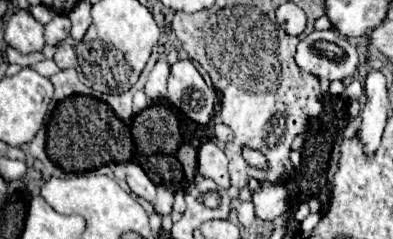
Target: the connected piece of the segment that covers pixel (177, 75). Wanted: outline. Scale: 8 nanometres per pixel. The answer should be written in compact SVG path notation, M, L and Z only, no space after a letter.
M180 59L170 67L168 101L196 123L206 125L214 111L216 93L206 85L192 61Z

